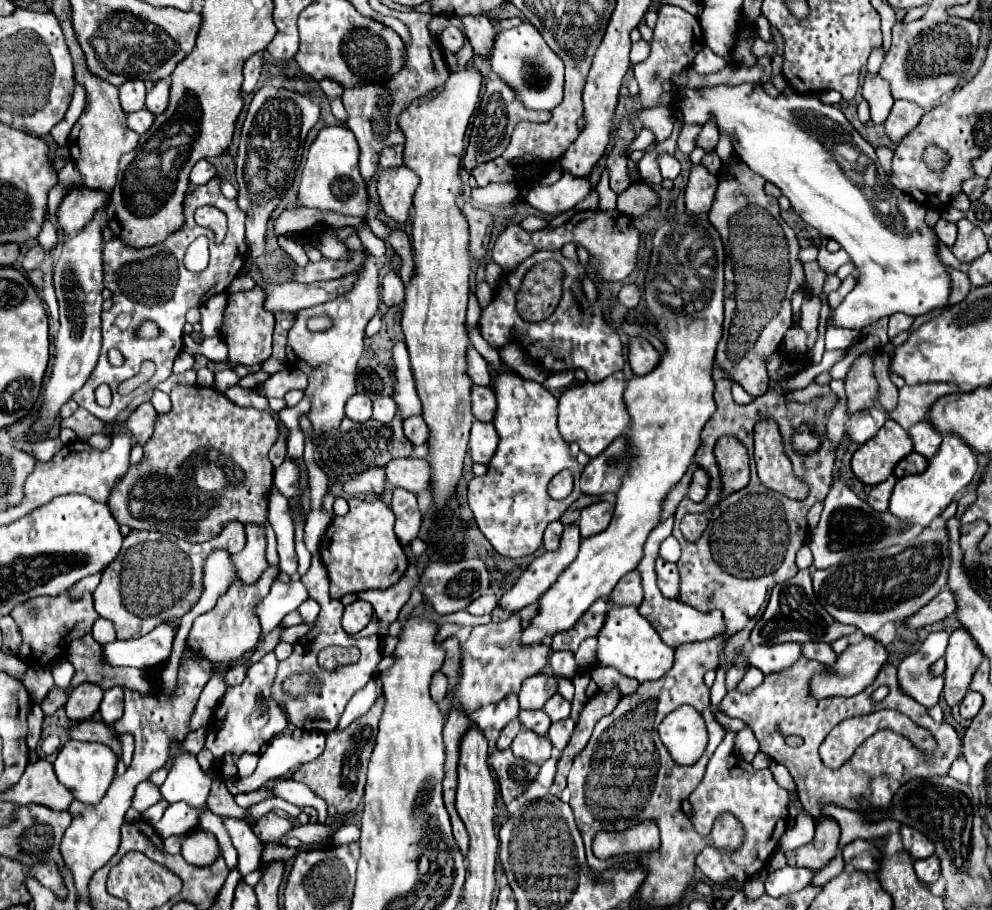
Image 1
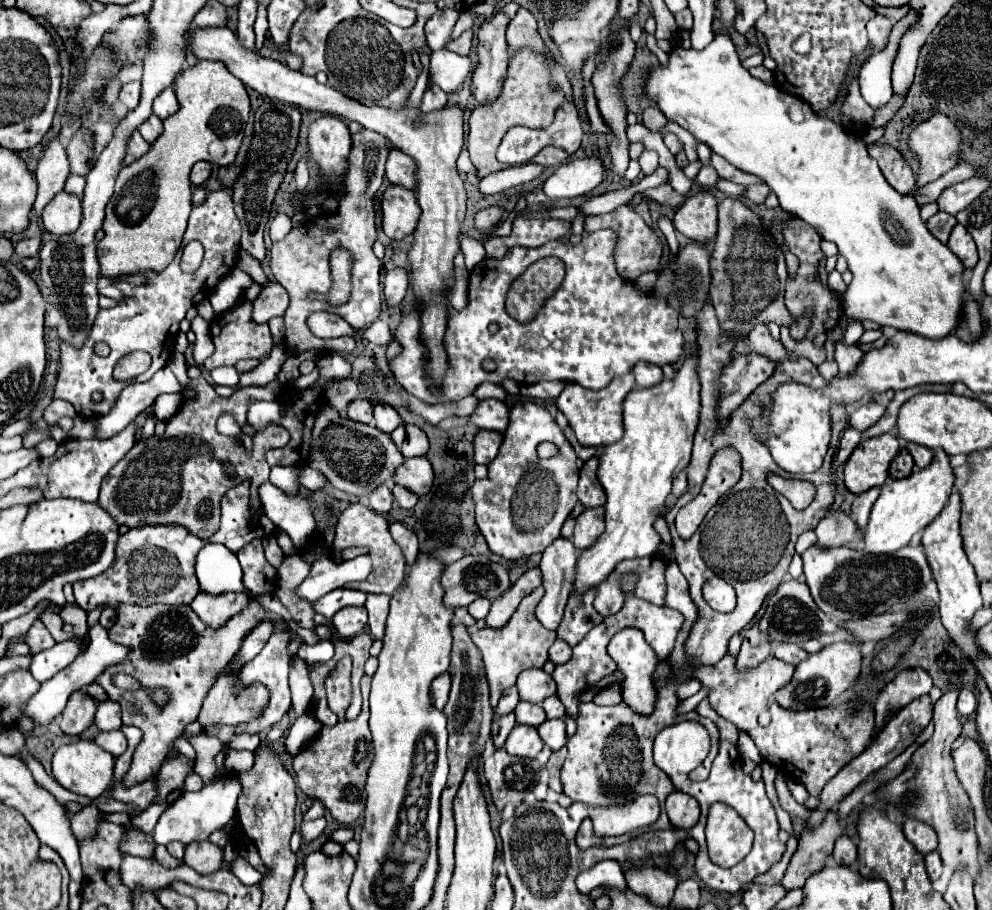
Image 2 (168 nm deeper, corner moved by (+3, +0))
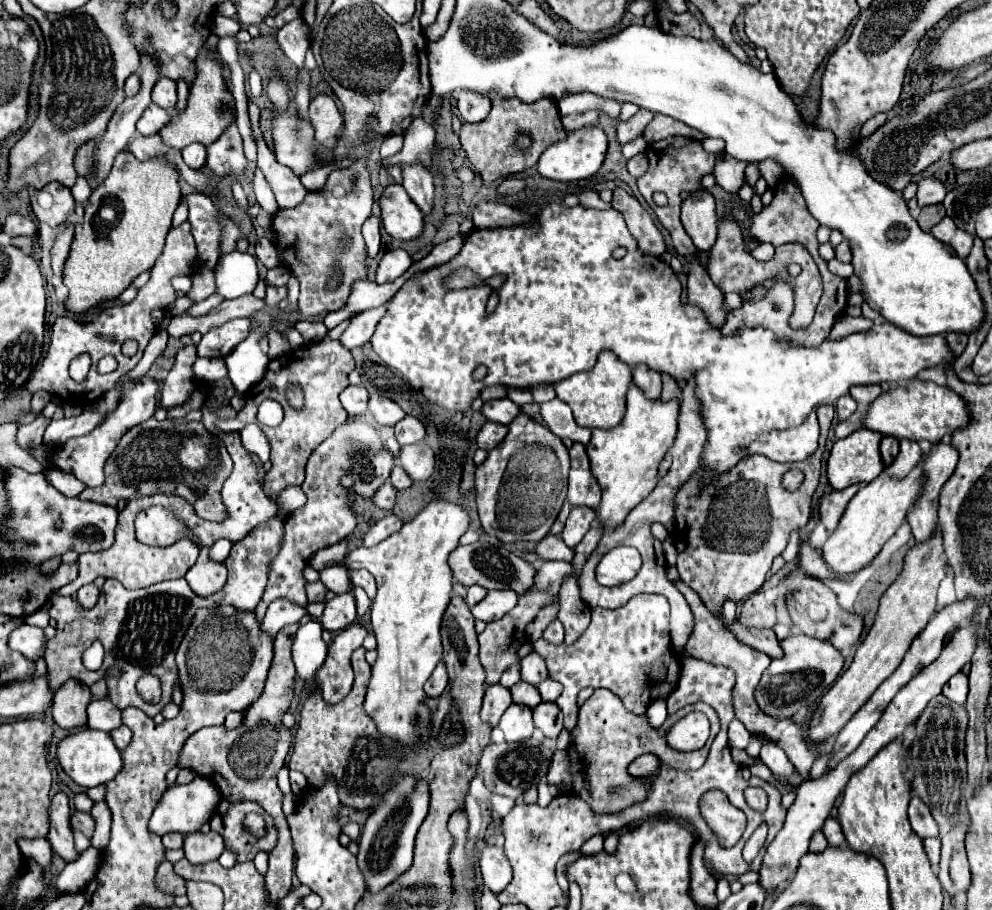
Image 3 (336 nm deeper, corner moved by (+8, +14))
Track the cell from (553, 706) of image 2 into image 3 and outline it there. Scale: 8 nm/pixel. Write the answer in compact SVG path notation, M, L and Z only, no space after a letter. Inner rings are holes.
M544 680L538 684L538 690L540 690L540 696L544 702L556 702L556 698L560 696L560 684L556 680Z

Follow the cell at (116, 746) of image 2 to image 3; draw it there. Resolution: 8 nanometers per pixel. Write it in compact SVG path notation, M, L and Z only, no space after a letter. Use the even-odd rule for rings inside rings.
M118 726L118 728L114 728L112 732L110 732L110 736L112 736L112 740L114 740L114 744L116 744L116 748L118 750L124 750L126 746L128 746L128 740L132 738L132 732L130 732L130 728L128 726Z

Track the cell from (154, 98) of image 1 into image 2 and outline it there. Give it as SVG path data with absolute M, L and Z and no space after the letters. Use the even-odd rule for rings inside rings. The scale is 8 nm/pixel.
M167 88L165 92L161 92L161 96L157 96L157 100L153 102L153 112L161 120L169 118L173 112L177 112L177 108L179 108L179 104L177 104L173 88Z

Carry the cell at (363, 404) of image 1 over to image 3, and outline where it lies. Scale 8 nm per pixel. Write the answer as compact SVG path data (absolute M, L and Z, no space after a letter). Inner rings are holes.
M348 386L340 394L340 402L342 402L342 406L346 408L348 414L360 416L368 408L368 390L364 386Z

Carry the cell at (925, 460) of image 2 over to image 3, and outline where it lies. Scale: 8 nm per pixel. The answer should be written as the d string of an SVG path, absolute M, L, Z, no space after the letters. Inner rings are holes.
M900 440L900 454L896 456L896 462L892 466L888 466L888 474L896 474L898 478L902 478L904 474L908 474L918 462L922 460L922 450L918 446L918 442L912 440Z

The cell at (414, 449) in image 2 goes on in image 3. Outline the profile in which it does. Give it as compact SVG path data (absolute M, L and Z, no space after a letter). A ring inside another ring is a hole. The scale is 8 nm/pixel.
M414 416L402 418L394 428L396 428L396 438L398 438L398 442L400 442L402 446L404 446L404 444L416 444L416 442L420 442L420 440L424 438L424 434L426 434L424 424L422 424L418 418L414 418Z

